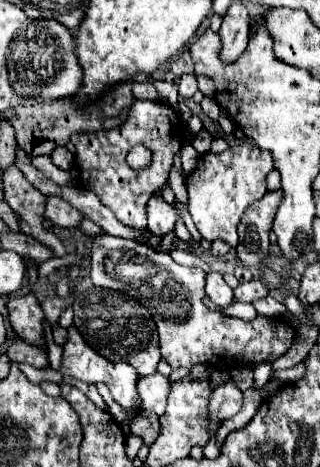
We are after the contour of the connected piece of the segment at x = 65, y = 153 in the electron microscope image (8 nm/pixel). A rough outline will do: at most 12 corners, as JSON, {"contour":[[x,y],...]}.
{"contour":[[65,146],[57,147],[50,156],[53,163],[70,169],[74,155]]}

